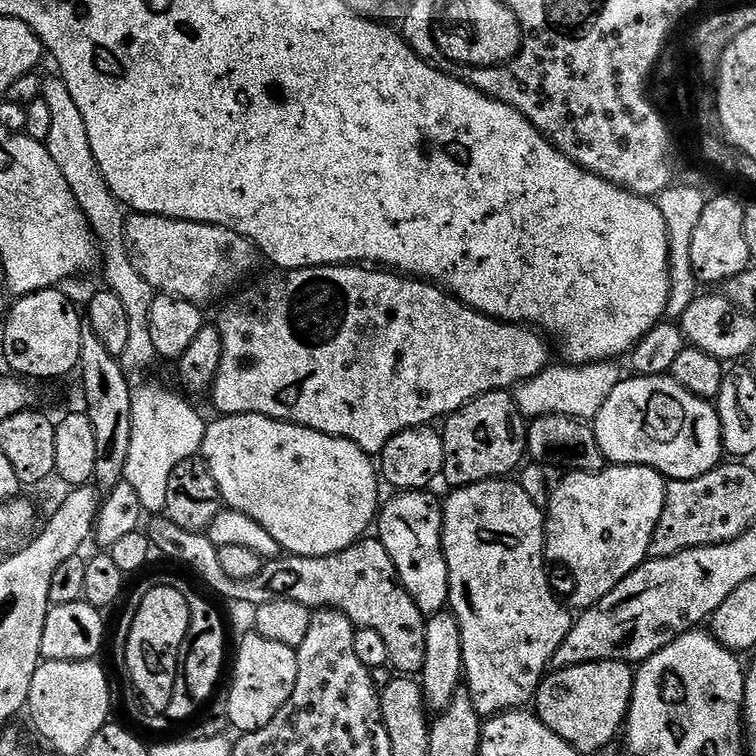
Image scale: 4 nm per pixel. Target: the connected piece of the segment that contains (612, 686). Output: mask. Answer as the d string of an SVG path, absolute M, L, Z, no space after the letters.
M623 659L593 660L584 662L584 700L582 702L582 662L571 666L561 667L561 672L553 671L536 689L534 697L535 717L541 724L556 733L561 741L567 742L577 748L582 754L596 752L604 748L616 736L616 731L621 731L628 715L628 706L632 702L632 686L634 683L634 668L631 663Z

